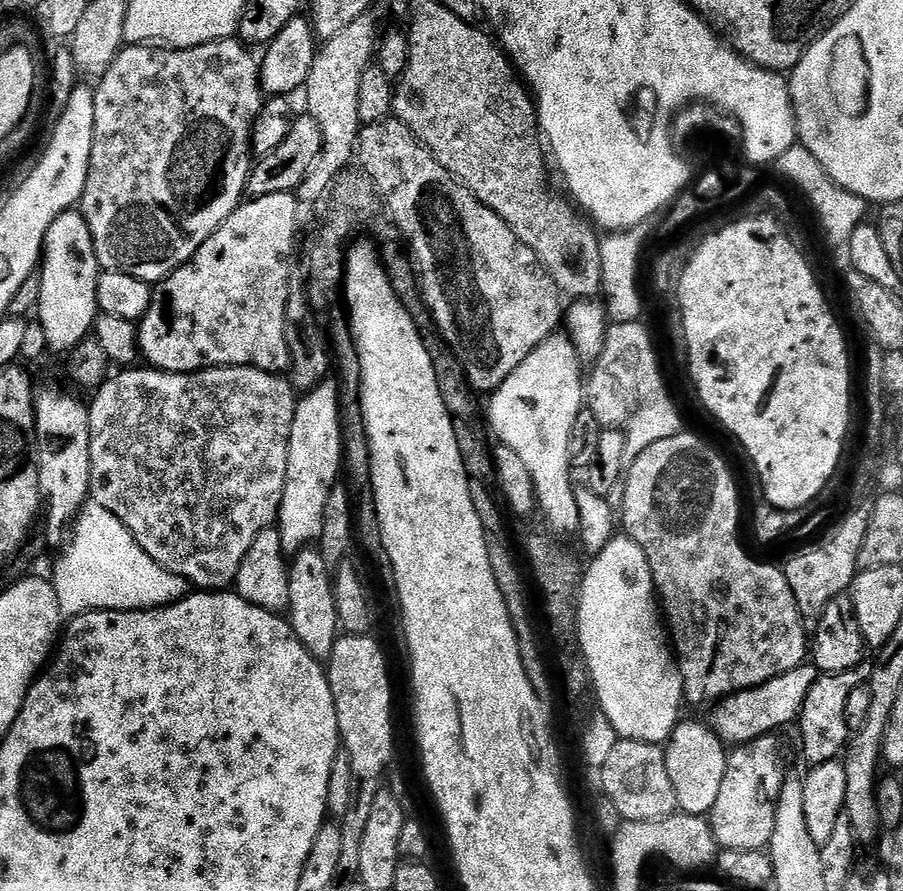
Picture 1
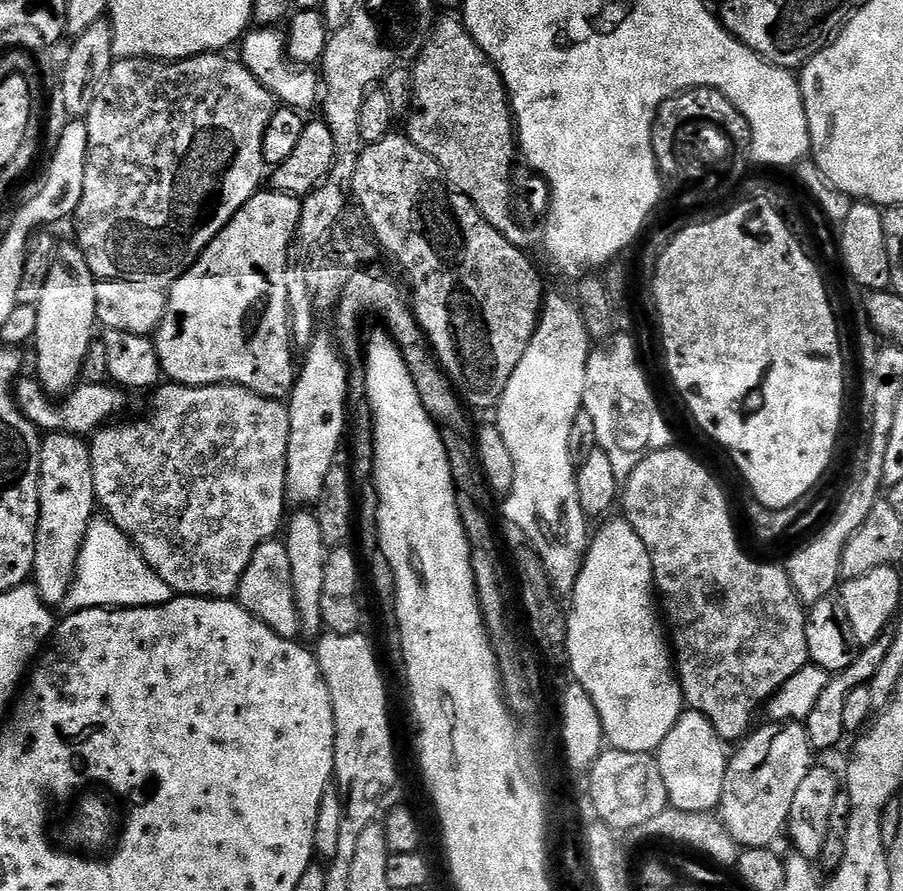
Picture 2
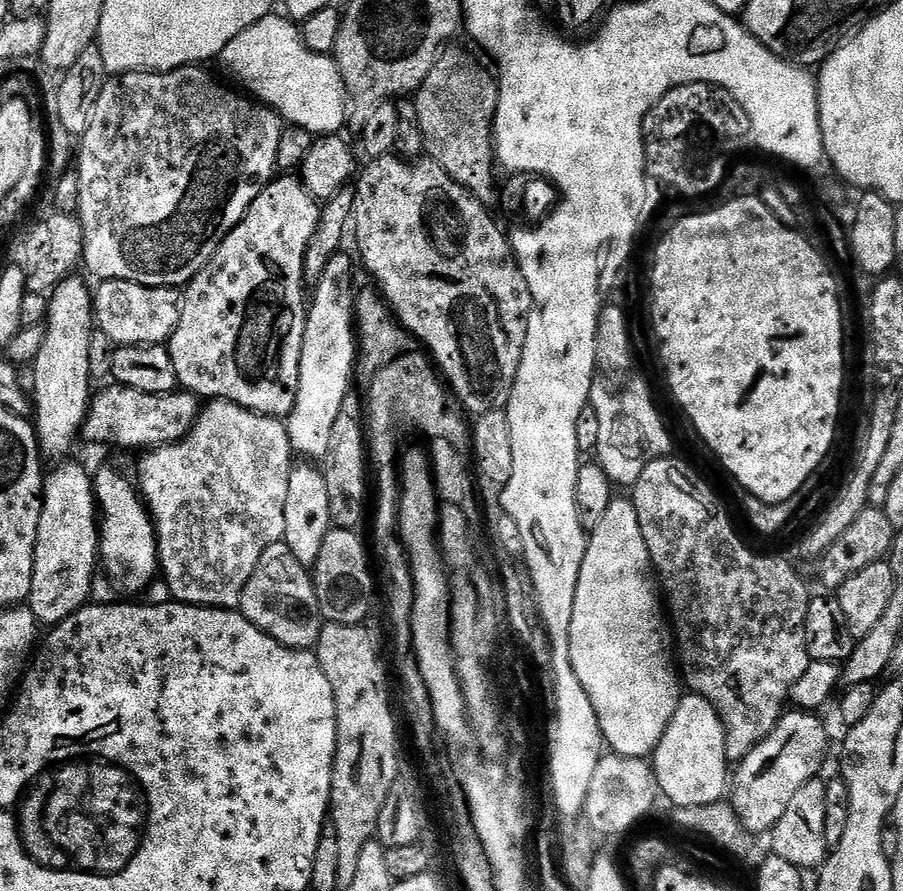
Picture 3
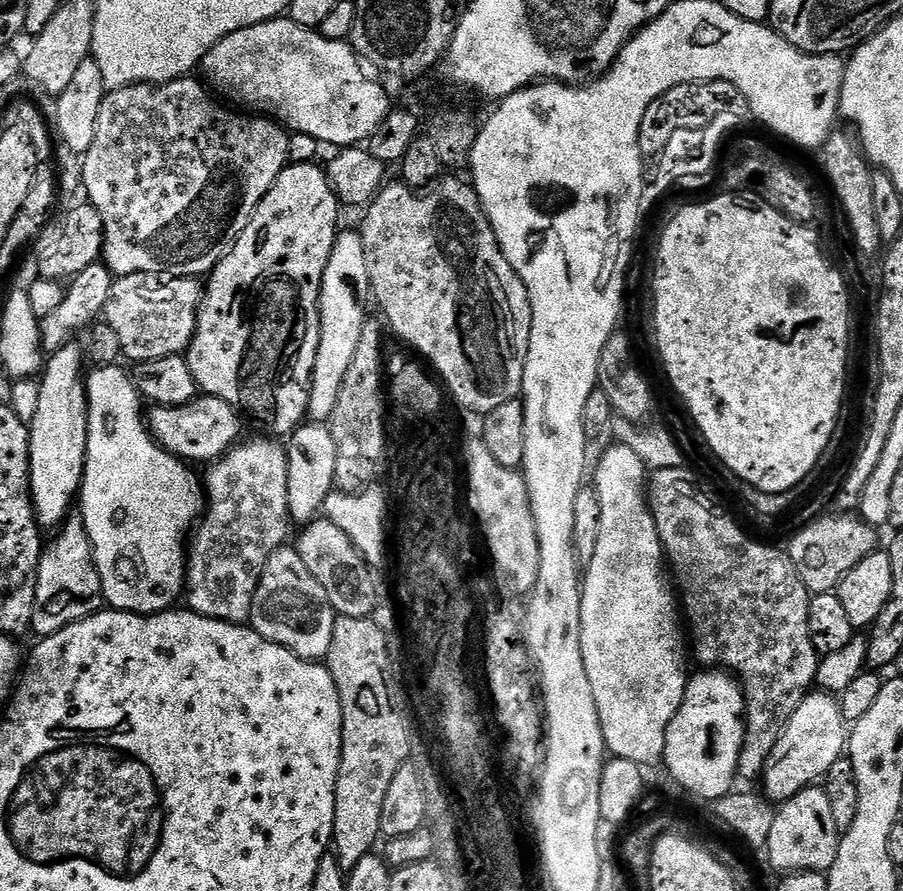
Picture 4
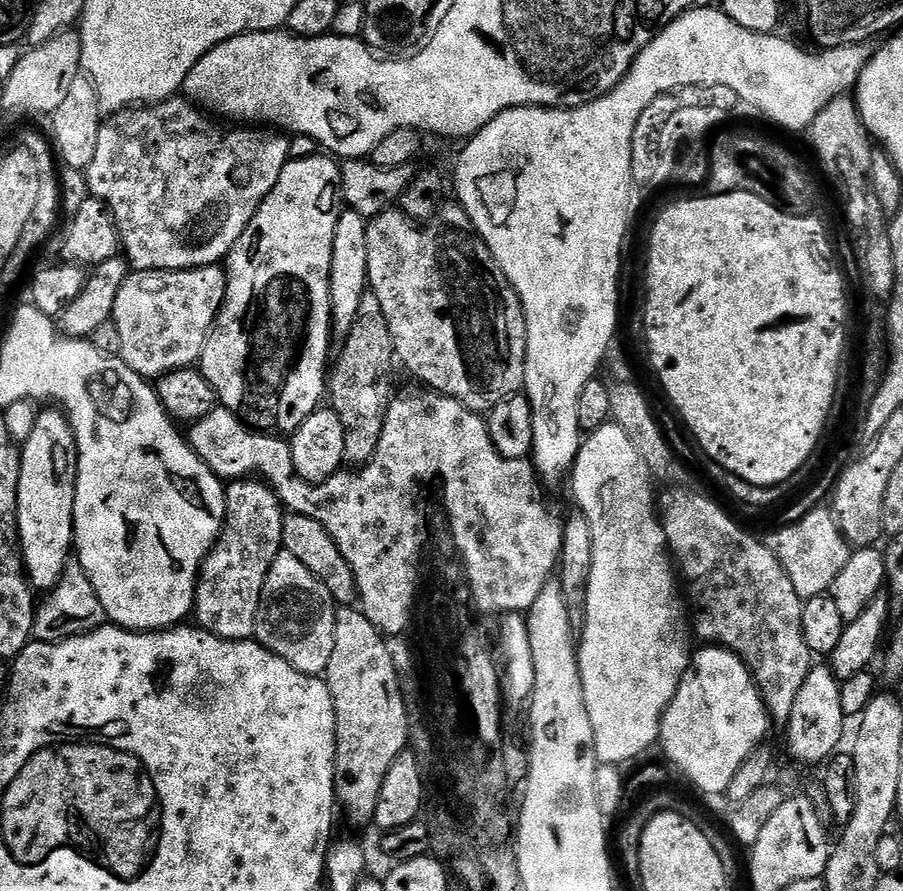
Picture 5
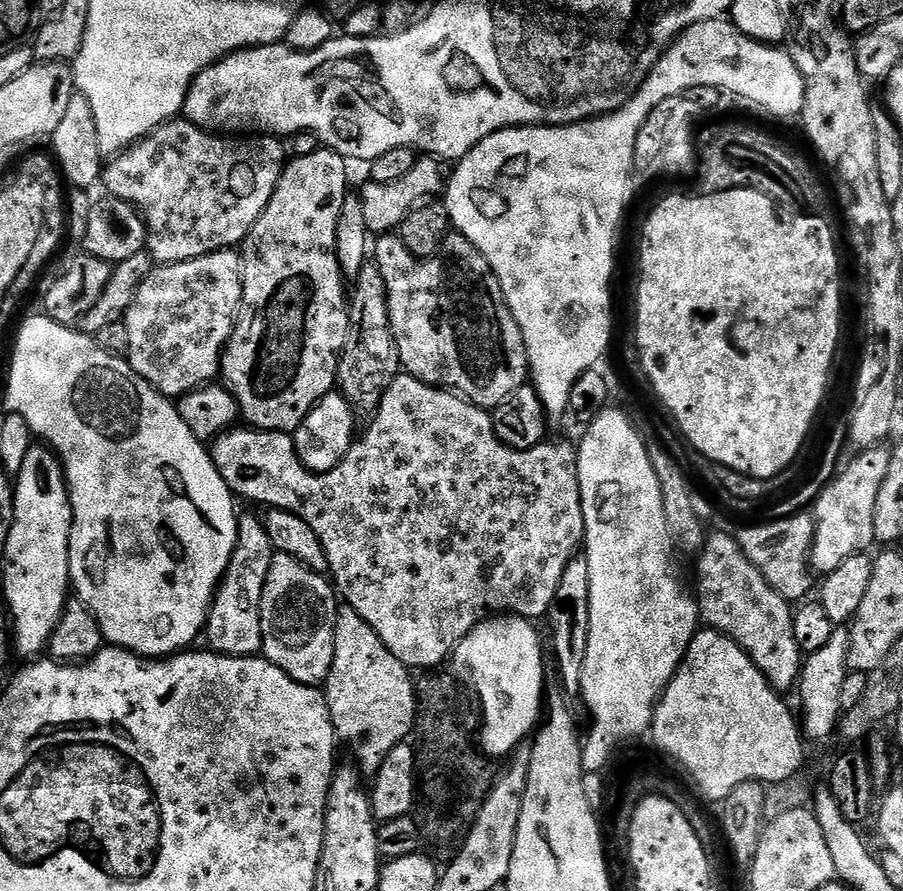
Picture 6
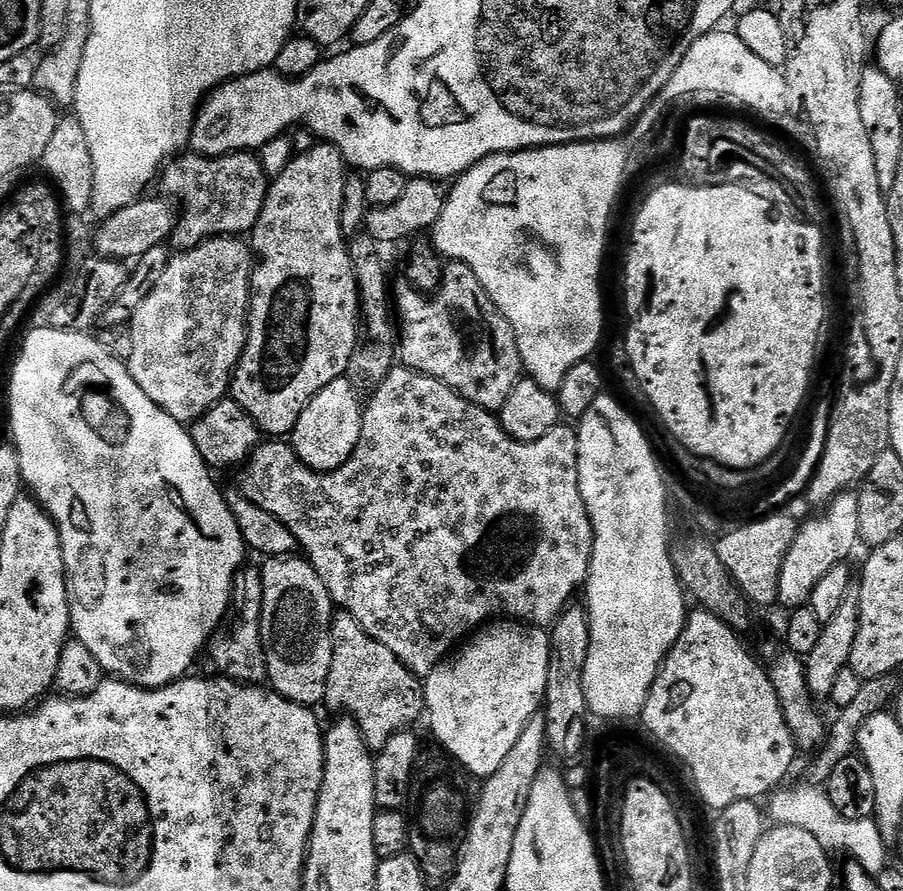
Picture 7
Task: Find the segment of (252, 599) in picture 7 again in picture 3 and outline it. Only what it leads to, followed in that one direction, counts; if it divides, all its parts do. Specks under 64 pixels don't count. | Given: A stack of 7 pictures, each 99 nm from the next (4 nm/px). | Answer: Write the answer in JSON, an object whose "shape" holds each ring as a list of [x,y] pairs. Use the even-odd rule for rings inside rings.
{"shape":[[[215,400],[205,403],[201,407],[200,415],[188,435],[179,444],[163,444],[143,453],[144,456],[136,464],[138,492],[142,497],[150,519],[156,529],[156,551],[158,553],[158,568],[162,573],[163,583],[172,591],[173,597],[182,604],[200,604],[203,608],[239,609],[242,590],[246,590],[246,582],[250,582],[250,574],[254,574],[254,566],[258,566],[258,558],[266,550],[266,546],[279,544],[284,539],[286,526],[286,506],[288,505],[288,486],[290,474],[294,471],[294,453],[291,440],[288,437],[288,425],[283,419],[263,416],[234,401]]]}

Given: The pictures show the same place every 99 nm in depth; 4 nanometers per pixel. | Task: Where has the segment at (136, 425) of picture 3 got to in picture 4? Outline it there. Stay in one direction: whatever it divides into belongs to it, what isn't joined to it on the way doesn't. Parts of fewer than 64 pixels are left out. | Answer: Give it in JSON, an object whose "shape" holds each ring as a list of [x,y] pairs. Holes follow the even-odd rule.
{"shape":[[[200,394],[188,404],[156,406],[152,410],[150,432],[156,443],[165,452],[185,462],[193,462],[192,460],[215,462],[236,447],[241,439],[242,420],[232,420],[232,414],[237,409],[220,397]]]}

